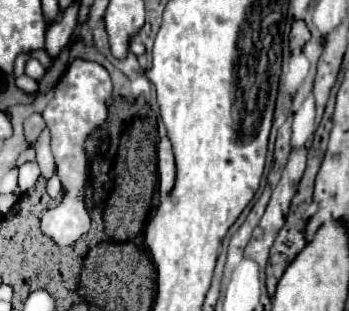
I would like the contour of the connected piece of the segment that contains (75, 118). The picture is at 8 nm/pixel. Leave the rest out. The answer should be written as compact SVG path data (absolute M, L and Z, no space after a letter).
M75 58L61 80L55 86L55 96L43 110L43 118L51 132L51 150L57 164L57 176L63 186L63 198L57 208L51 208L41 218L41 232L49 236L57 246L65 248L75 244L91 228L91 214L85 208L85 186L91 182L89 156L85 152L85 140L105 124L107 98L113 94L113 82L105 66L99 62Z

